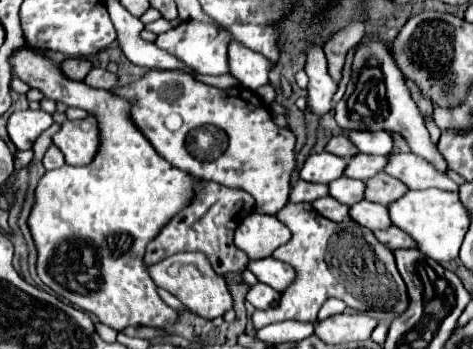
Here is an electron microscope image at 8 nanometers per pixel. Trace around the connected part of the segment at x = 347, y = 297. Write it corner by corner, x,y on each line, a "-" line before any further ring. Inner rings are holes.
288,202
276,214
276,218
284,226
288,226
288,230
292,232
292,238
290,238
290,242
286,242
278,250
274,250
272,256
276,260
290,264
296,270
296,278
282,292
280,304
276,308
256,310
252,314
256,328
264,328
268,324
282,322
282,320
316,322
316,314
318,314
320,306
330,296
344,300
350,308
354,308
358,312
366,312
366,310
384,310
384,312
396,312
396,314
406,312
406,308
410,304
406,282
402,280
402,276
396,268
392,252
386,246
382,246
368,228
358,226
352,220
340,222
340,224
330,222
330,220
322,218
312,208
312,204
-
334,234
336,234
336,238
342,238
342,240
336,240
336,250
328,250
328,244
-
358,256
360,256
360,266
352,264
352,262
358,262

